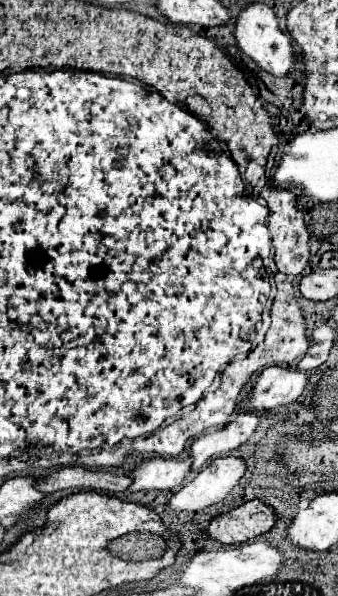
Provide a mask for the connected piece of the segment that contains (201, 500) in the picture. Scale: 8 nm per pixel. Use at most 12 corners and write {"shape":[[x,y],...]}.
{"shape":[[237,457],[213,459],[171,495],[175,511],[219,503],[241,479]]}

